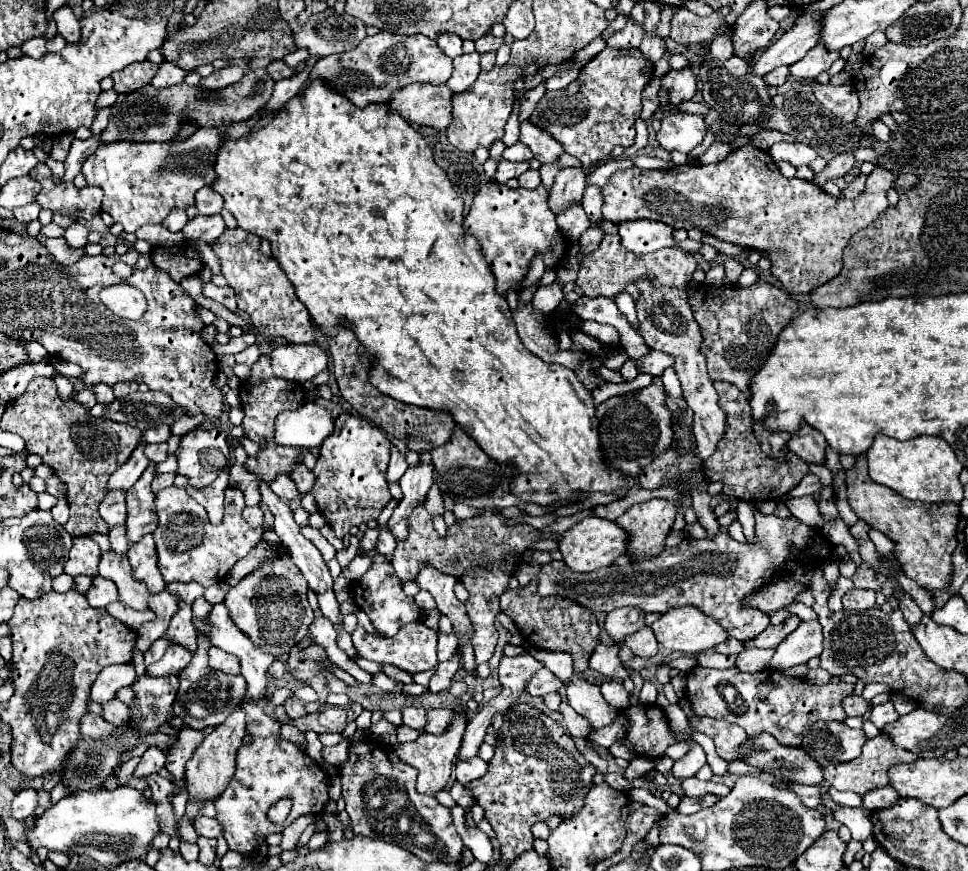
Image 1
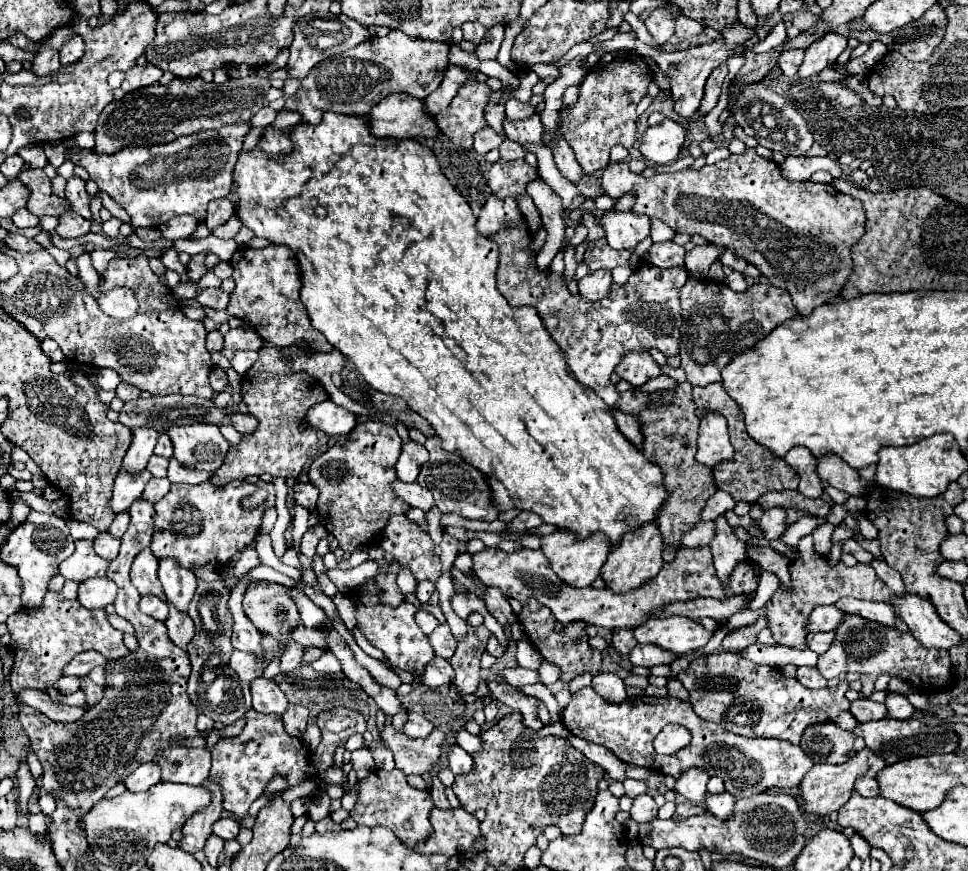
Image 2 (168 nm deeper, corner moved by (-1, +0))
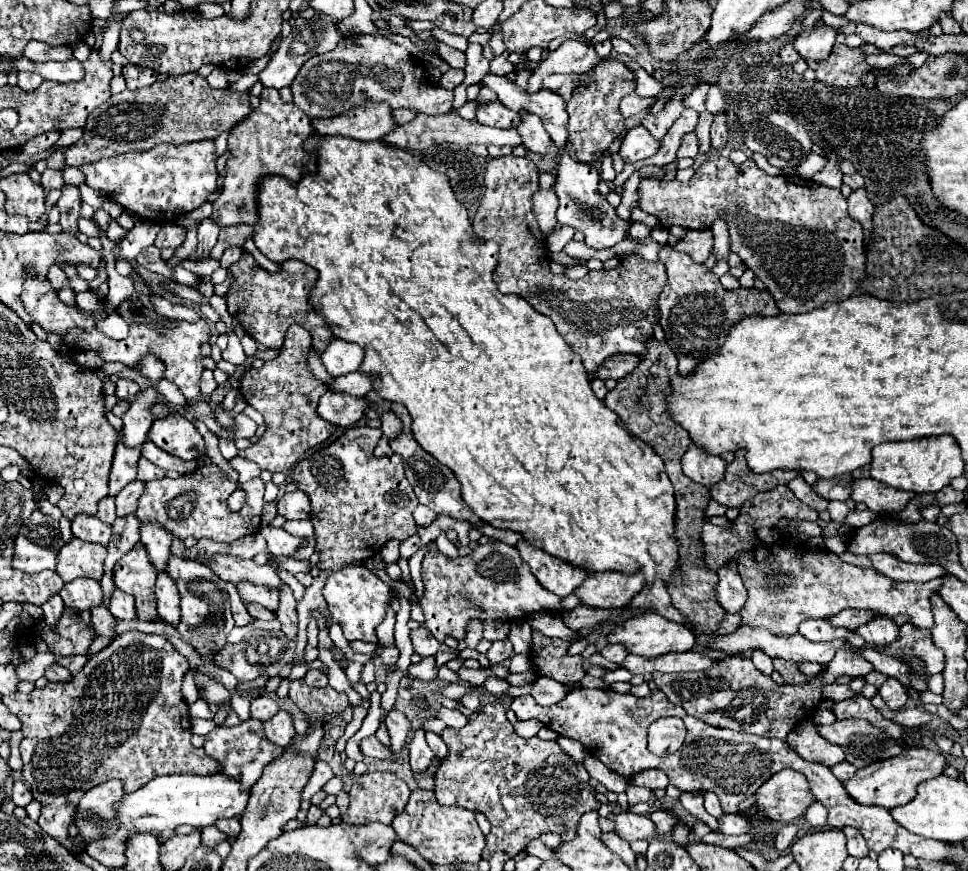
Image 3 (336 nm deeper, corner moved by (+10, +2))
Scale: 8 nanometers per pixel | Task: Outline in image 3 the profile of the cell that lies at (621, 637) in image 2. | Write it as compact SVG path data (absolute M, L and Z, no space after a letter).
M605 645L603 651L601 651L601 655L603 655L605 659L615 661L617 665L621 665L623 659L627 657L627 651L625 651L625 647L621 647L621 645Z

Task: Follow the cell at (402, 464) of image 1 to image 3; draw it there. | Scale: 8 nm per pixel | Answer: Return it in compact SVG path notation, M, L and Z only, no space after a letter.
M417 505L417 509L413 511L413 517L417 521L417 527L429 527L437 519L437 513L423 507L423 505Z

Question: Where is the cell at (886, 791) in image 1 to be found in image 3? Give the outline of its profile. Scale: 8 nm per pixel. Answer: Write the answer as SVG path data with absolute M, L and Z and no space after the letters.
M841 761L841 763L837 763L837 765L831 767L831 773L833 773L839 781L845 781L845 779L851 779L851 777L855 775L855 767L853 767L851 763Z

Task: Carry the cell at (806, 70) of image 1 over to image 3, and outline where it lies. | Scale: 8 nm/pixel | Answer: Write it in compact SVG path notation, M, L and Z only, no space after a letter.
M821 25L821 27L809 27L799 33L799 37L793 41L793 47L799 51L803 59L821 61L827 59L833 45L835 45L837 31L833 27Z

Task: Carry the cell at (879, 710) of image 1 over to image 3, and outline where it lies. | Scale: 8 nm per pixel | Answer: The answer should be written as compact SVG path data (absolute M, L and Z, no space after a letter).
M889 677L889 679L879 687L879 695L885 699L885 703L889 705L891 711L899 711L899 709L903 709L905 701L909 699L907 689L905 689L895 677Z

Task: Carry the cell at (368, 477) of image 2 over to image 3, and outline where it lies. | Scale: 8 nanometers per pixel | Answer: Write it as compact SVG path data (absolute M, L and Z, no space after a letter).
M367 425L347 429L339 439L321 451L299 461L291 471L291 483L297 485L311 499L311 523L315 527L315 551L319 553L319 569L335 573L353 561L367 561L381 551L389 539L405 541L417 533L413 519L413 509L417 507L417 497L405 479L403 459L399 455L391 459L377 459L373 455L375 445L381 439L381 429L371 429Z

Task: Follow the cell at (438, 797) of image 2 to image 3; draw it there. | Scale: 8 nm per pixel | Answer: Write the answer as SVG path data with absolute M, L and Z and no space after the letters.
M417 729L409 741L409 761L411 761L411 771L427 771L429 763L433 759L433 751L429 749L427 741L425 741L425 731Z

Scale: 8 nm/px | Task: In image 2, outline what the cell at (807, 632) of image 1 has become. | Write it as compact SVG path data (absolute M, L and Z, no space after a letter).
M832 631L830 633L808 633L806 637L806 647L818 655L828 651L830 643L832 643Z

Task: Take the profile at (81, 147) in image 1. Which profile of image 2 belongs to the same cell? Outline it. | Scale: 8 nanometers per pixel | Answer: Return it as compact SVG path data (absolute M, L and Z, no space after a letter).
M74 175L74 177L68 179L68 183L66 183L66 197L68 197L70 205L72 205L72 211L76 211L78 215L82 215L84 219L92 217L90 205L88 205L90 203L90 195L86 193L84 181L78 175Z

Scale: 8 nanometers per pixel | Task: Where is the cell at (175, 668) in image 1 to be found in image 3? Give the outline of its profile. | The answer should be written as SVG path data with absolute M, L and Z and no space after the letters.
M169 573L157 575L157 613L169 625L179 625L181 611L179 611L179 591L175 579Z

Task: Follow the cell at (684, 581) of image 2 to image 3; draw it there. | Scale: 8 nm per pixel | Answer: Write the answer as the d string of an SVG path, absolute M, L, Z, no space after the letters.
M493 541L487 545L479 545L467 557L447 557L441 551L429 551L421 563L421 579L423 579L423 595L419 605L425 613L425 627L431 635L443 643L445 637L465 639L467 623L473 619L479 621L511 621L511 619L527 619L527 615L537 611L563 611L561 599L533 579L533 573L521 563L517 549Z

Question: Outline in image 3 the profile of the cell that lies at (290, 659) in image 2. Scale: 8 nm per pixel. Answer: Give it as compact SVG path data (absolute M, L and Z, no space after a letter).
M283 583L279 597L281 597L281 603L279 603L279 609L277 609L277 619L283 623L283 633L287 637L297 637L297 613L295 613L297 599L293 597L291 587Z

